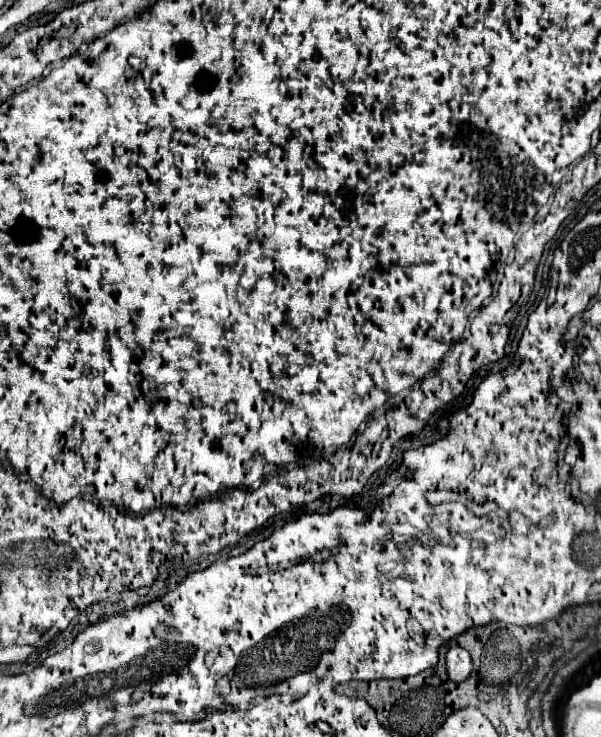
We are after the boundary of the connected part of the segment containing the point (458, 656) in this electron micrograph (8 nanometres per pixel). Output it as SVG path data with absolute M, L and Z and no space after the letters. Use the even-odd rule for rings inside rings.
M456 646L456 648L450 648L448 654L446 654L446 662L448 662L448 676L450 680L454 682L460 682L460 680L466 680L472 672L472 660L470 660L470 654Z

